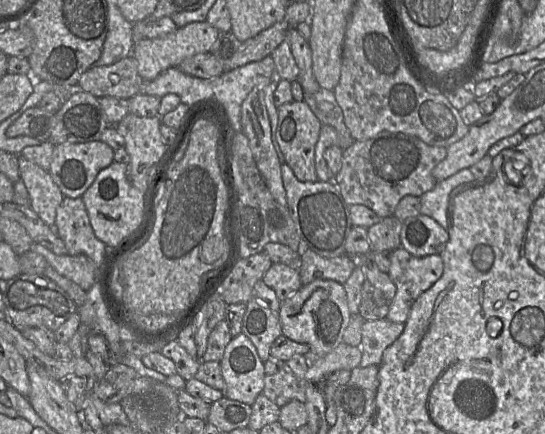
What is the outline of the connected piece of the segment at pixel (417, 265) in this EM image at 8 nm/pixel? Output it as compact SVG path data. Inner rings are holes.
M402 246L393 250L388 274L396 286L396 295L386 318L406 323L415 300L441 277L443 268L439 254L416 257Z

